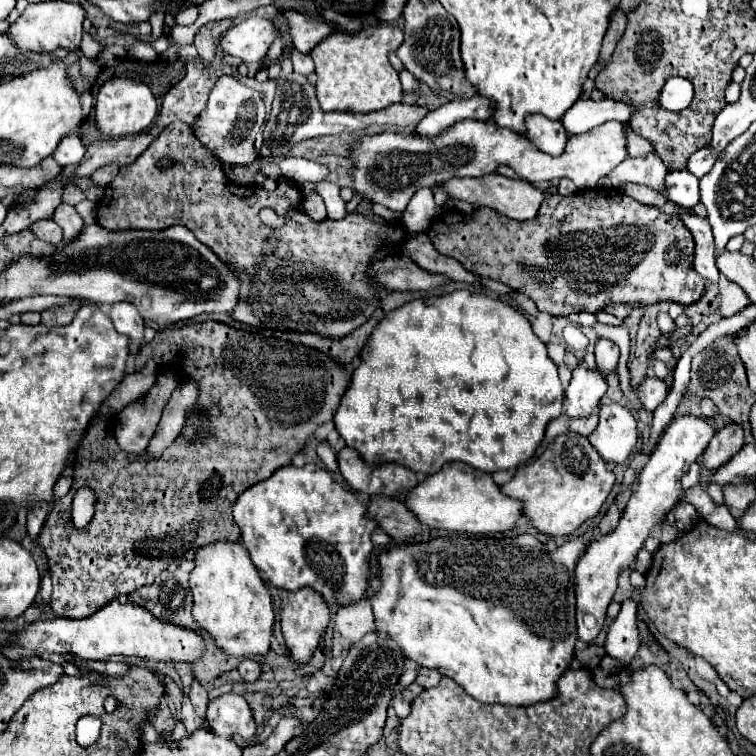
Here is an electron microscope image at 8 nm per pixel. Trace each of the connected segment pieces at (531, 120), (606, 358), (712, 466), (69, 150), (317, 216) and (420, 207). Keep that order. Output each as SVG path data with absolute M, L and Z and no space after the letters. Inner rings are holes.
M527 116L527 138L549 156L561 156L567 142L563 124L545 116Z
M599 338L595 344L595 366L601 376L609 376L617 370L619 364L619 346L611 340Z
M735 422L725 424L723 428L717 430L715 438L707 444L701 456L701 464L707 470L717 470L723 464L727 464L741 448L743 448L743 428Z
M77 130L73 136L63 138L63 142L59 144L59 148L53 152L53 160L59 166L67 166L67 164L81 162L83 154L85 154L85 148L83 148L83 144L79 140L79 130Z
M311 192L303 202L303 207L307 210L307 214L316 222L323 222L327 219L326 207L323 199L316 192Z
M421 188L405 208L401 216L401 224L407 234L417 234L417 232L423 232L423 228L427 228L439 214L441 214L441 208L435 206L433 202L433 190Z

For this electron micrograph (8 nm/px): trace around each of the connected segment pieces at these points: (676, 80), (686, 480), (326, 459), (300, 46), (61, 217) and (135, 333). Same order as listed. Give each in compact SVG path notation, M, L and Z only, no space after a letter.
M673 76L665 82L663 90L659 92L657 106L667 112L681 112L693 100L693 84L687 78Z
M693 462L691 468L689 468L689 470L683 474L683 478L681 478L683 490L687 490L687 488L691 488L691 486L695 486L695 484L699 482L699 470L701 470L701 466L699 466L697 462Z
M322 441L317 447L317 454L328 470L335 471L338 468L337 455L334 450Z
M293 10L285 12L285 20L289 24L293 48L303 54L309 54L315 44L319 44L323 38L327 38L333 32L333 26L329 22L315 20L311 16L305 16Z
M65 202L57 206L53 220L63 228L63 244L71 244L71 240L77 240L77 236L83 232L83 226L85 226L77 210Z
M113 304L109 310L109 316L115 324L115 330L129 338L129 344L143 342L143 326L145 324L133 304Z

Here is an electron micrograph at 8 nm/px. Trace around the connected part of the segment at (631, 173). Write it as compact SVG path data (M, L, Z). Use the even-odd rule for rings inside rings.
M651 152L647 156L637 156L637 158L629 156L627 160L623 160L623 164L619 164L619 168L615 168L615 172L611 172L607 178L601 178L597 188L611 190L611 188L619 188L625 182L637 182L663 194L665 174L667 174L667 166L663 166L659 154Z

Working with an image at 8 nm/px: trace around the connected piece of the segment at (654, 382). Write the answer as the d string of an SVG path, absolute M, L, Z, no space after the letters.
M645 378L637 390L637 398L641 400L647 412L655 412L657 406L667 398L667 394L669 394L669 386L665 380L659 378Z

